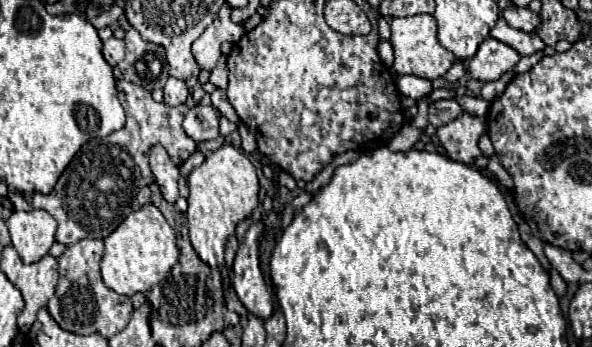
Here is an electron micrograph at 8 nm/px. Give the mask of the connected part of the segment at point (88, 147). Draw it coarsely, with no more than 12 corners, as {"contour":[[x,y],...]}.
{"contour":[[118,81],[126,125],[88,141],[32,207],[56,241],[106,239],[154,181],[150,147],[198,149],[186,105]]}

